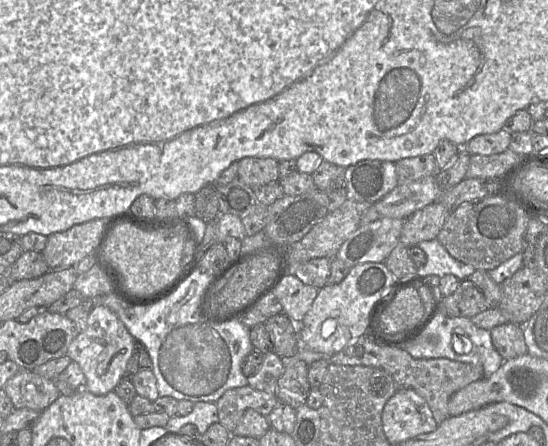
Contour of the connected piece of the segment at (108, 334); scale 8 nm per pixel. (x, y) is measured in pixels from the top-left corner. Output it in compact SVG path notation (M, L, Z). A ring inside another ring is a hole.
M96 304L89 313L87 328L71 342L67 356L78 363L85 377L85 390L101 396L114 391L123 378L126 366L135 349L133 336L118 316L109 308Z

